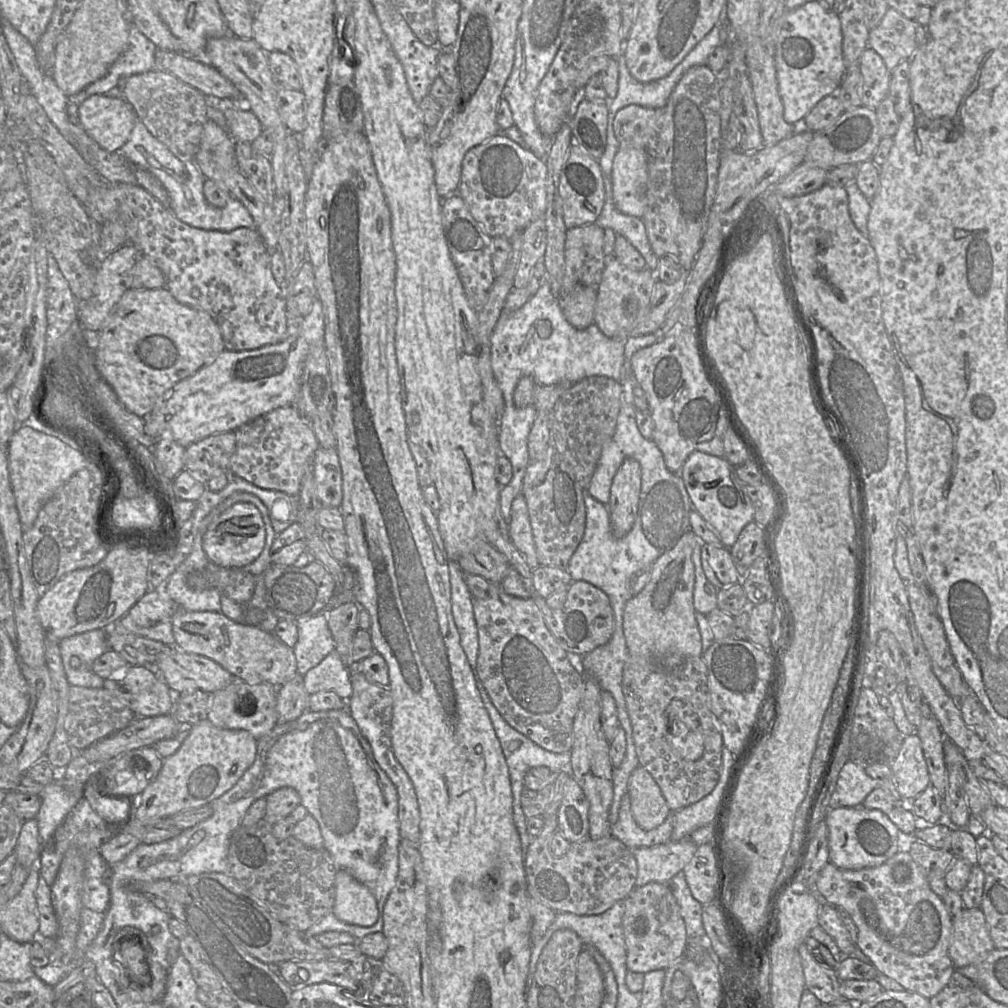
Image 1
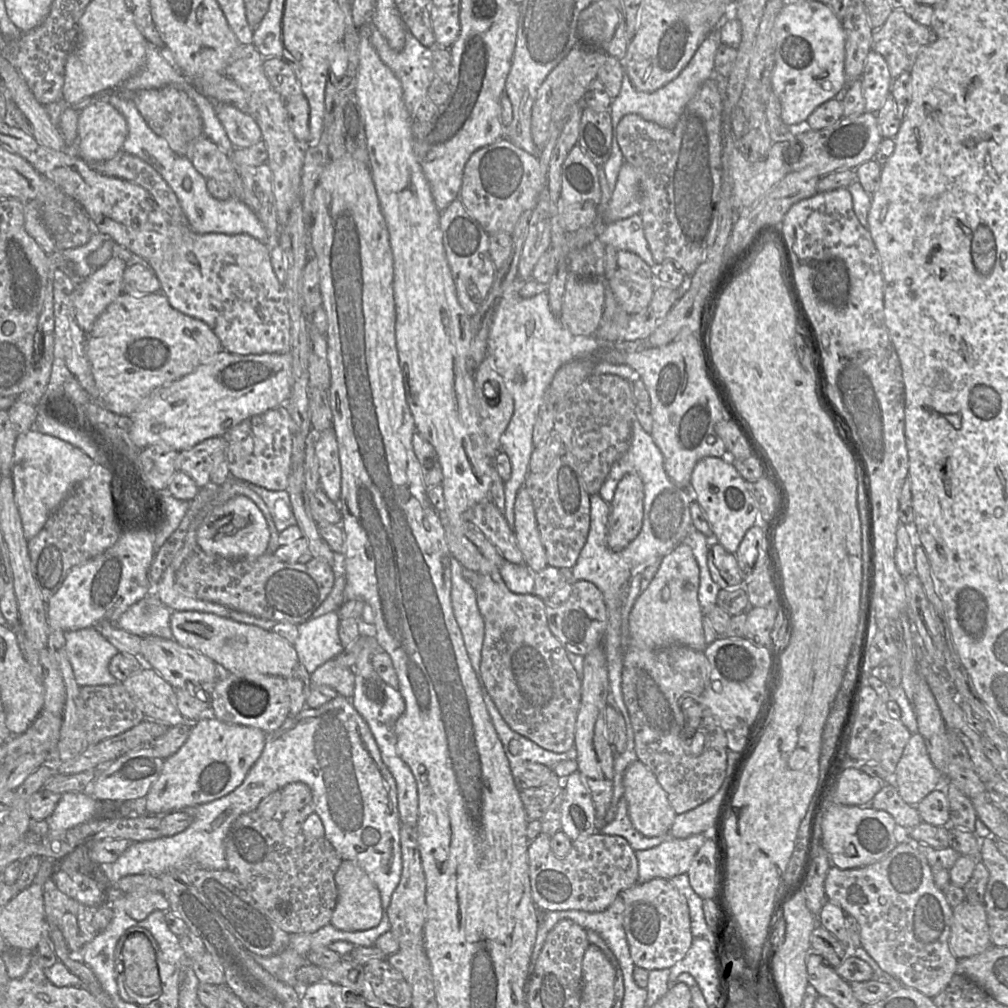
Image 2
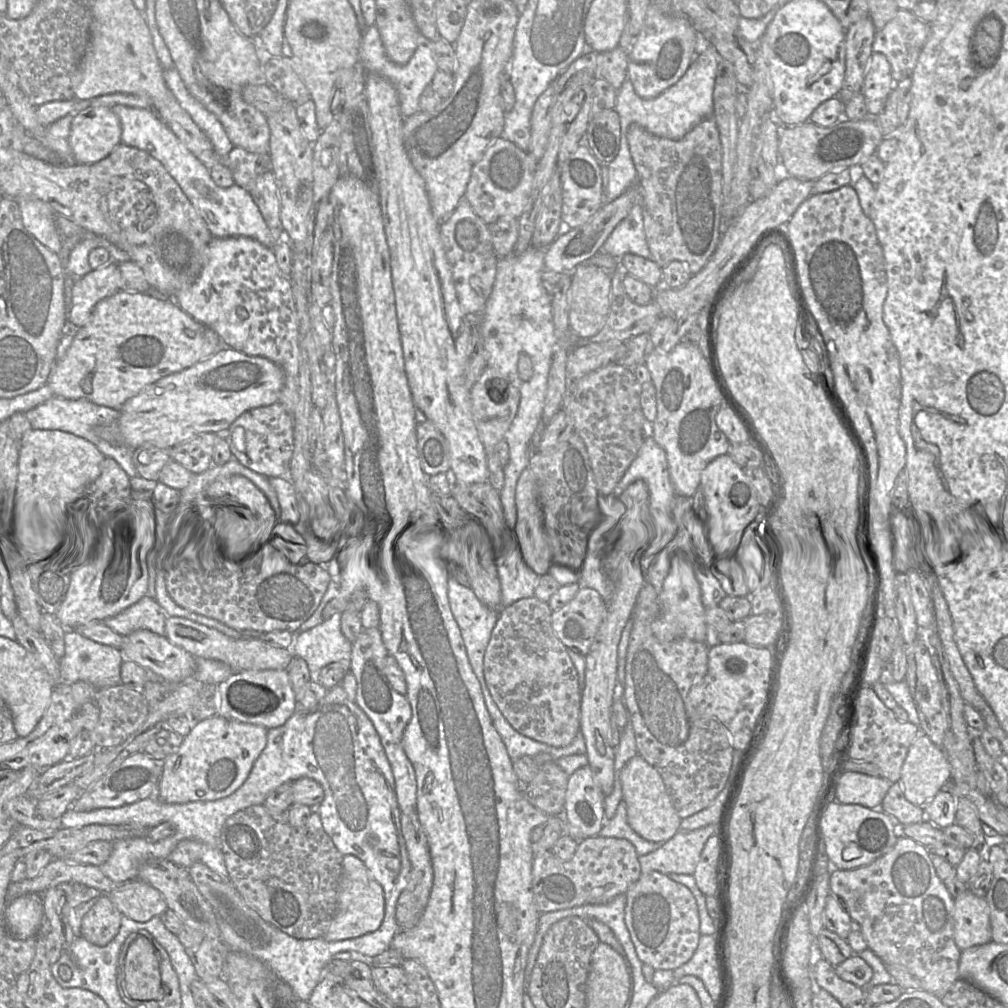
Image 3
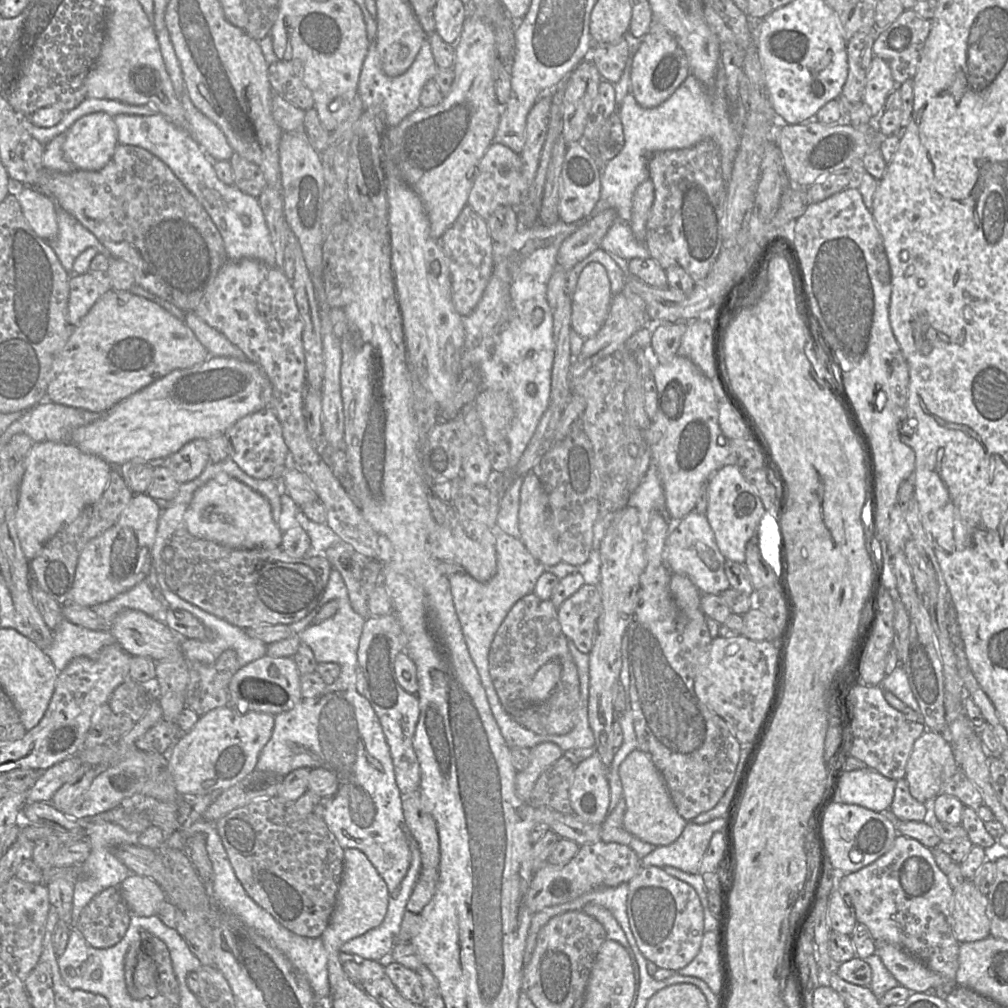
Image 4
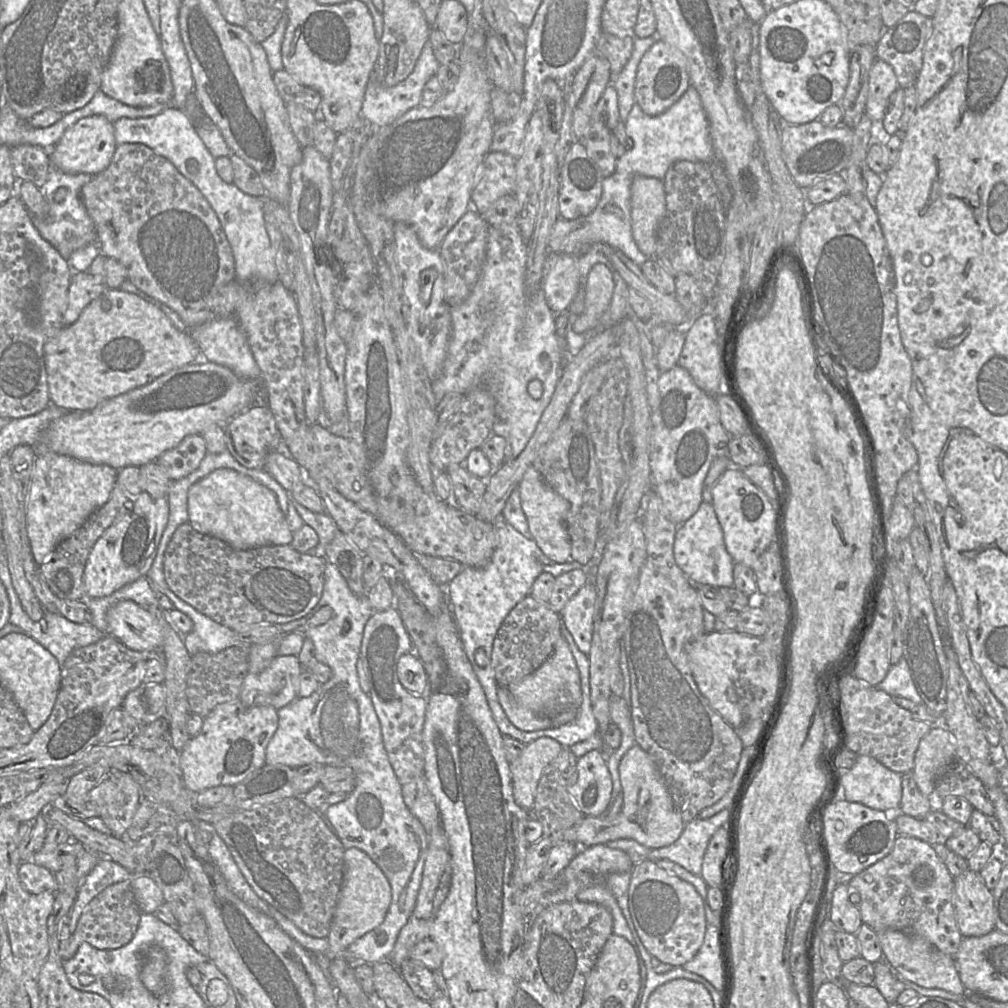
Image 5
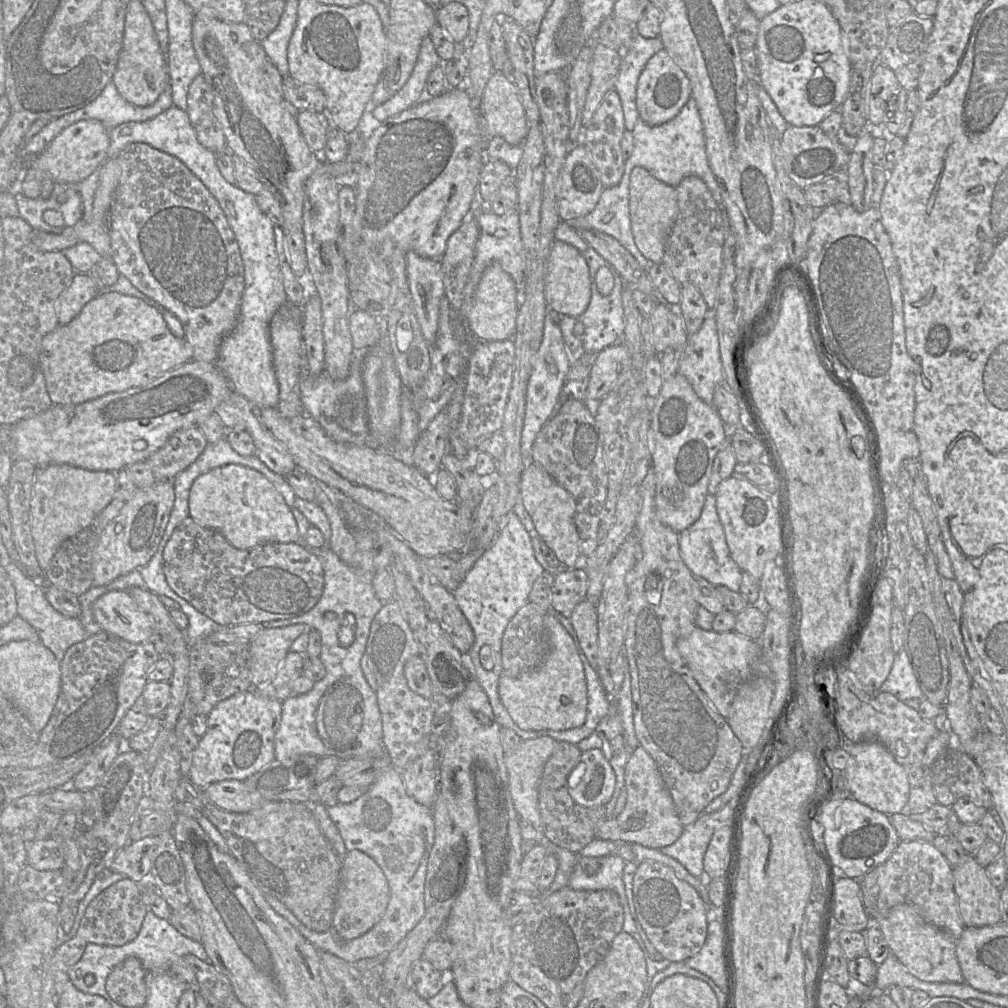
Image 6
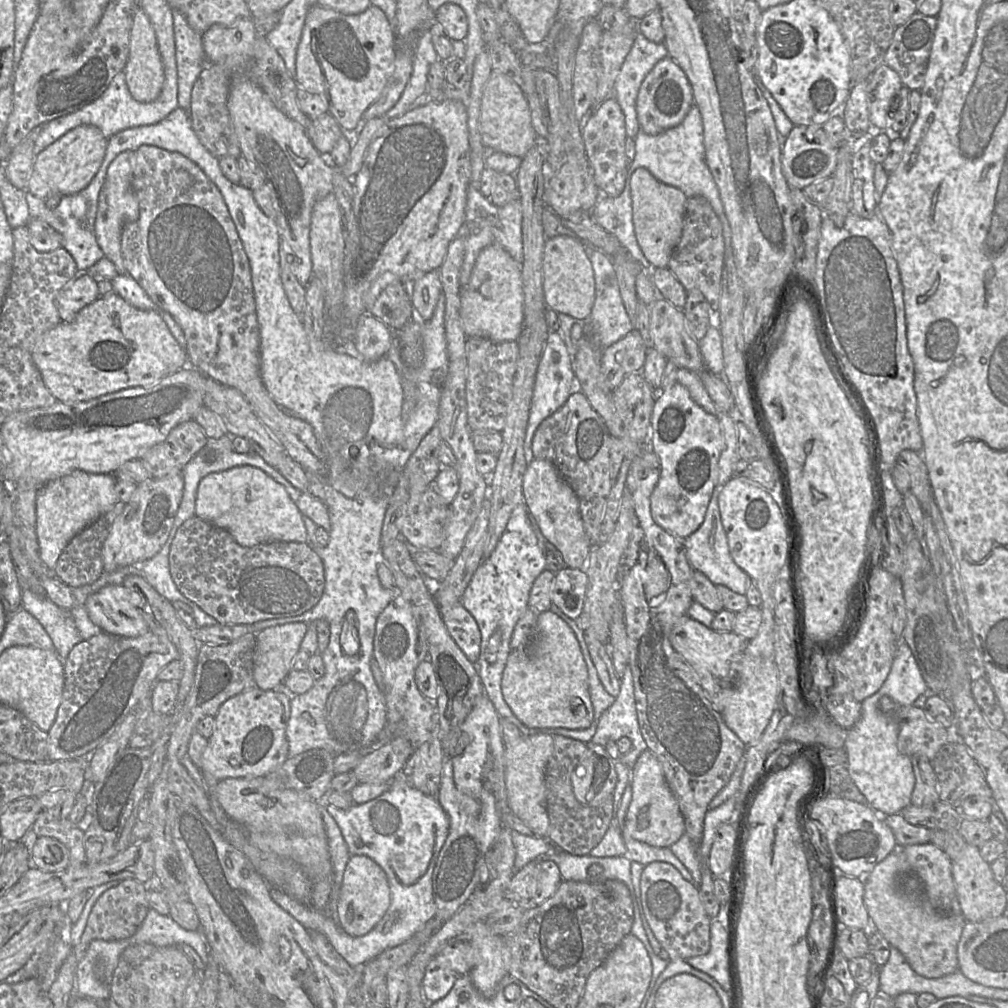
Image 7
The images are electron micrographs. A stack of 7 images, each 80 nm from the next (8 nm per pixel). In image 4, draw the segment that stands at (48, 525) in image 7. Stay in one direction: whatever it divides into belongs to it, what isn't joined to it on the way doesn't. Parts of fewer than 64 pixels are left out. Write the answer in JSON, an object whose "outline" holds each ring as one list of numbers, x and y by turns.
{"outline":[[71,442,34,443,26,459,19,487,15,520,24,555,30,561,59,530,102,496,112,470,104,459,86,453]]}

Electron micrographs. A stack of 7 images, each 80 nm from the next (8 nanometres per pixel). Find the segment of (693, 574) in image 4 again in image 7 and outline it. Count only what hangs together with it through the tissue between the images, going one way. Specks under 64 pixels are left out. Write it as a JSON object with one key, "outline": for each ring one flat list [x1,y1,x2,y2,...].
{"outline":[[715,486,703,523,700,527,683,540,685,555,693,570,703,573,714,585,724,585,731,591,745,595,752,582,750,577,733,561,727,536,724,531,718,504,718,497,723,486]]}

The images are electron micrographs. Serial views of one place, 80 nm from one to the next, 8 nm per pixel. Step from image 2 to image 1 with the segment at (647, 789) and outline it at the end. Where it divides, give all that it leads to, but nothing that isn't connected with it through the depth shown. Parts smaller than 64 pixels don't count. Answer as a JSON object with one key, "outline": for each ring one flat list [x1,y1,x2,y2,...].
{"outline":[[637,766,630,774,627,792,632,816,644,830,658,827,671,812,660,787,642,766]]}

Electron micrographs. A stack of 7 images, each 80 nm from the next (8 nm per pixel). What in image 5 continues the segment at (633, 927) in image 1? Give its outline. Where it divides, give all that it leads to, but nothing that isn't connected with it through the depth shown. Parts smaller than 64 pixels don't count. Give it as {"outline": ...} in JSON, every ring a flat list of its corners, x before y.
{"outline":[[645,860,632,869,628,903,634,928,650,955,661,963,682,967,697,954,707,922,703,900,693,885]]}

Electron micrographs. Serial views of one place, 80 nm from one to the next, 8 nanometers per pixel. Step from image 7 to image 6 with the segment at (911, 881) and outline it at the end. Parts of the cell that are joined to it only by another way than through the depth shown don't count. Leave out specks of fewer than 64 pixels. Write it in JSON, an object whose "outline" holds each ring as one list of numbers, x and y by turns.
{"outline":[[901,904,886,915,871,919,877,924,890,951,916,978,932,983,965,982,956,956,956,944,946,933,927,923,915,907]]}

